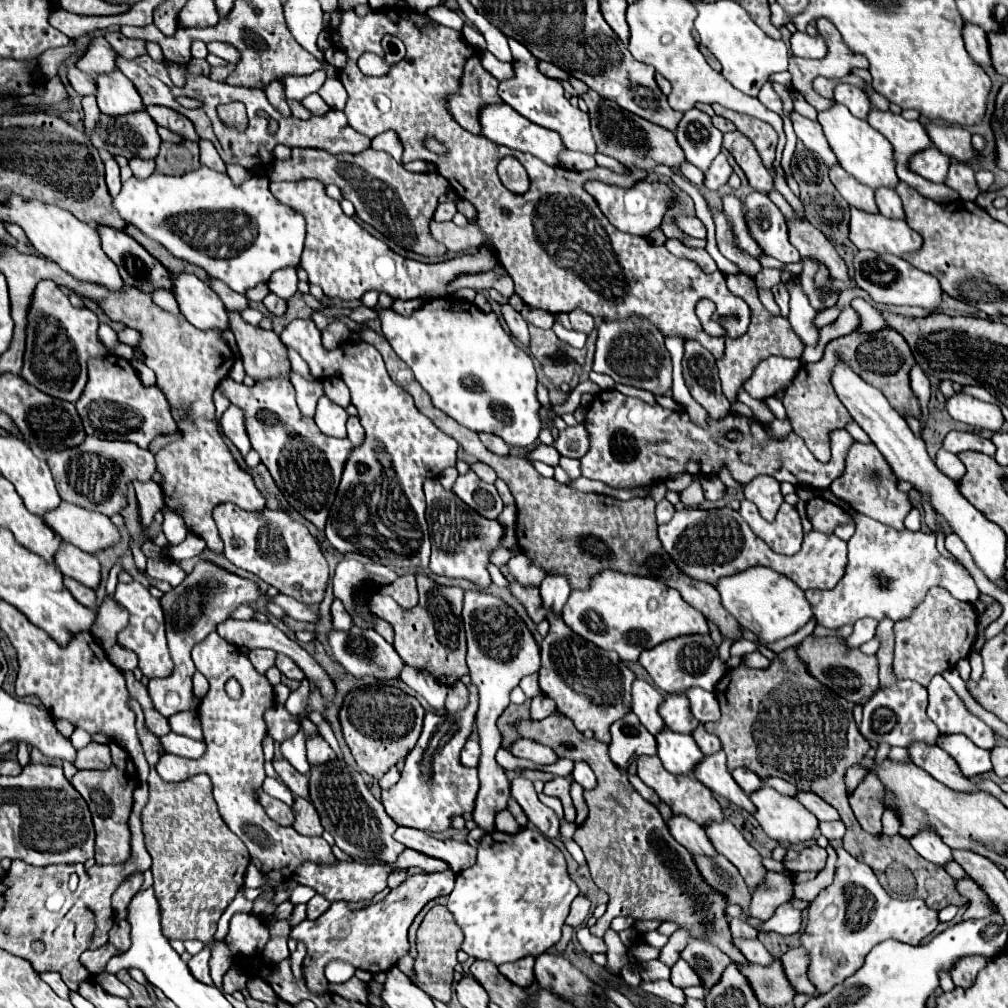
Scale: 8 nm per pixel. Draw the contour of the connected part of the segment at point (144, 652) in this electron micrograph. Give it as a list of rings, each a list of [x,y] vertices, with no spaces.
[[[129,582],[129,584],[117,584],[115,590],[117,602],[129,610],[129,626],[119,632],[117,642],[129,650],[133,650],[139,656],[139,668],[147,678],[163,678],[171,670],[171,660],[165,658],[165,620],[163,620],[163,610],[157,598],[149,594],[149,590],[139,584],[139,582]]]

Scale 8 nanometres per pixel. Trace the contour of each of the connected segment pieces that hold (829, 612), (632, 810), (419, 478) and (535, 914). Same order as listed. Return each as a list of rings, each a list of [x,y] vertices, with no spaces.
[[[837,498],[837,502],[853,516],[855,534],[847,542],[849,560],[839,584],[833,590],[805,590],[813,616],[821,626],[837,630],[845,624],[853,626],[861,618],[873,618],[877,622],[885,618],[893,622],[905,620],[921,604],[925,592],[936,585],[953,592],[958,600],[971,603],[977,600],[979,590],[973,578],[954,561],[939,554],[935,548],[935,534],[925,534],[921,530],[913,532],[907,528],[897,532],[869,516],[859,514],[845,498]]]
[[[557,710],[543,720],[519,720],[515,728],[523,738],[549,746],[559,758],[565,756],[569,760],[585,760],[597,776],[597,786],[585,792],[589,816],[573,834],[573,840],[581,846],[587,858],[593,882],[609,894],[606,912],[595,926],[591,926],[591,932],[595,936],[603,936],[615,916],[675,922],[681,930],[687,930],[691,938],[703,938],[721,952],[729,954],[733,962],[749,964],[749,960],[731,940],[729,918],[725,914],[725,894],[707,884],[689,850],[685,850],[671,836],[669,826],[661,818],[659,810],[651,802],[643,800],[629,784],[627,776],[623,776],[621,770],[611,762],[607,744],[595,738],[585,738],[573,726],[573,722]]]
[[[297,318],[289,322],[281,332],[283,344],[297,350],[317,378],[331,378],[331,376],[343,378],[343,382],[351,390],[351,402],[357,408],[361,426],[365,428],[365,440],[359,446],[351,448],[349,458],[345,462],[337,498],[333,502],[325,526],[325,536],[333,544],[333,548],[337,548],[343,554],[359,552],[383,566],[391,566],[399,570],[425,570],[430,560],[431,542],[425,517],[427,505],[423,482],[427,478],[439,478],[445,468],[455,466],[459,444],[451,436],[441,432],[427,416],[423,416],[417,410],[413,398],[397,382],[391,380],[391,376],[385,370],[381,354],[371,344],[345,342],[339,348],[329,352],[323,348],[321,339],[321,331],[317,330],[313,320]]]
[[[527,828],[517,834],[503,834],[495,830],[481,838],[477,862],[457,874],[455,888],[449,894],[447,910],[455,916],[457,926],[465,934],[461,950],[471,958],[489,960],[499,966],[505,962],[515,962],[523,956],[537,956],[555,946],[561,938],[561,928],[569,914],[569,906],[577,894],[579,888],[567,872],[563,852],[553,846],[539,830]]]

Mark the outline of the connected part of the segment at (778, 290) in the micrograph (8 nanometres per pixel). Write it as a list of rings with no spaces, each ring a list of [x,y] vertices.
[[[777,284],[773,286],[773,294],[775,294],[775,302],[781,306],[781,316],[789,316],[789,292],[785,288],[785,284]]]

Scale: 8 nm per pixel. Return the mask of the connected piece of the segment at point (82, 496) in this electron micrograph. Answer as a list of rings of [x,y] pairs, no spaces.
[[[87,436],[87,440],[81,446],[75,446],[73,450],[63,450],[63,452],[49,452],[47,454],[47,464],[51,468],[51,474],[57,484],[57,492],[65,502],[71,502],[81,508],[89,508],[95,512],[101,512],[105,516],[119,514],[127,506],[127,486],[135,480],[147,482],[155,474],[155,456],[147,448],[139,448],[133,442],[119,442],[119,440],[101,440]]]

